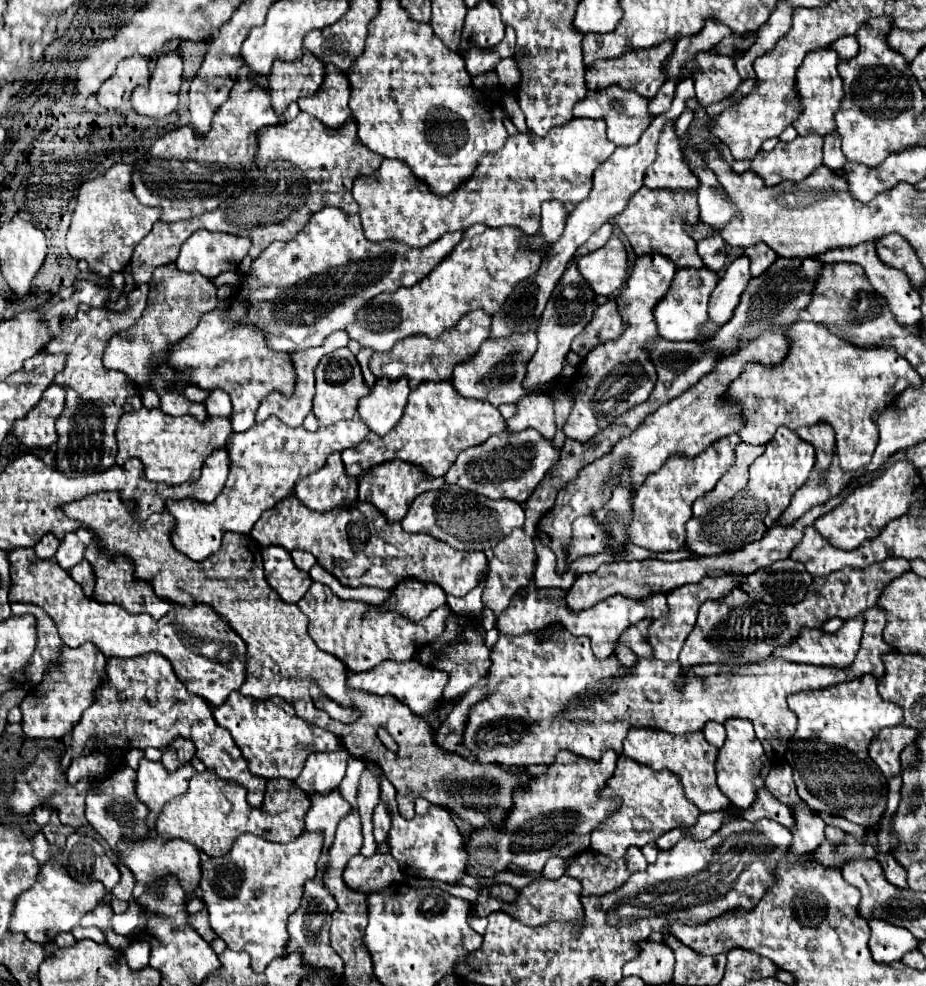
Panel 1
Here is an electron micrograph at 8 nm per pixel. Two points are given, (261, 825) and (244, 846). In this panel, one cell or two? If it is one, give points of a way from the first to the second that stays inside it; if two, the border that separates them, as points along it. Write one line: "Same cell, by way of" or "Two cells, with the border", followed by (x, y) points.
Two cells, with the border (219, 857), (226, 856), (226, 853), (229, 853), (234, 841), (241, 834), (251, 833), (260, 836), (262, 839), (269, 840), (269, 842), (283, 843)

